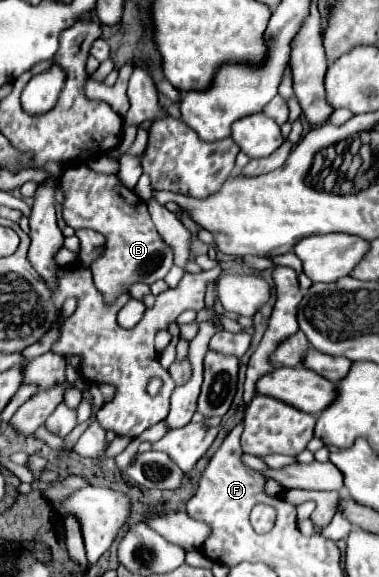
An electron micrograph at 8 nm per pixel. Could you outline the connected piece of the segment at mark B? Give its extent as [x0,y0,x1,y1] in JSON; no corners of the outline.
[61,163,173,301]

